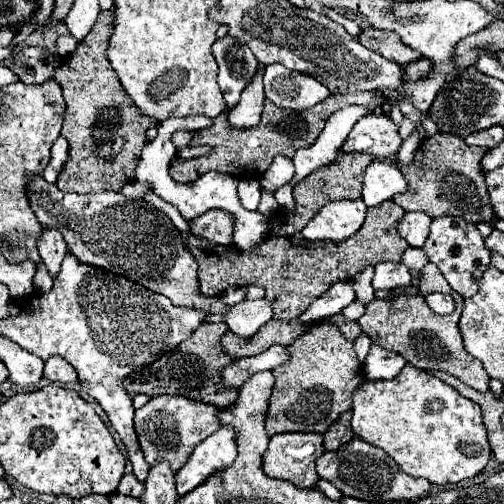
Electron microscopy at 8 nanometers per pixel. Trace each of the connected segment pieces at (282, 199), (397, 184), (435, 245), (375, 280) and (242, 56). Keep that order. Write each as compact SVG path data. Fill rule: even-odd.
M290 183L286 189L282 189L282 191L276 191L276 193L274 193L274 195L276 195L276 199L278 199L278 203L280 203L280 207L286 207L286 209L292 209L292 207L294 207L292 187L294 187L294 183Z
M374 161L364 175L362 199L368 207L372 207L392 199L398 193L404 193L404 189L406 189L406 179L402 177L402 171L398 167Z
M436 217L430 225L430 235L422 249L428 255L428 259L438 265L450 287L462 297L472 297L478 291L480 277L490 265L492 257L492 253L484 245L484 237L480 235L478 227L458 217Z
M378 263L376 273L372 277L372 287L378 289L394 289L411 285L412 276L402 263Z
M222 37L216 39L212 45L212 55L218 61L218 85L224 93L228 107L234 107L240 99L242 89L250 83L258 69L258 61L250 47L236 37Z

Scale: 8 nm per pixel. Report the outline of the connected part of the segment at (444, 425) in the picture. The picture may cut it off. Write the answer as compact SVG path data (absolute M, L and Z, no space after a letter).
M406 363L390 381L364 381L352 395L352 431L384 449L400 469L432 485L458 483L484 471L490 459L480 407L438 377Z

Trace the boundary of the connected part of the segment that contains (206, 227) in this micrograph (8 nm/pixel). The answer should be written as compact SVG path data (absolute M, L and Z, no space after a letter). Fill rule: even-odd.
M210 209L190 223L190 231L198 239L214 241L218 245L232 245L234 217L222 209Z

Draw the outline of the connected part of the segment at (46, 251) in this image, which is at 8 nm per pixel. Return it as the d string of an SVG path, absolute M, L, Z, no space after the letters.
M44 227L42 235L38 237L38 253L40 253L40 257L52 277L56 275L66 251L68 251L68 247L62 239L62 233L58 233L52 227Z

